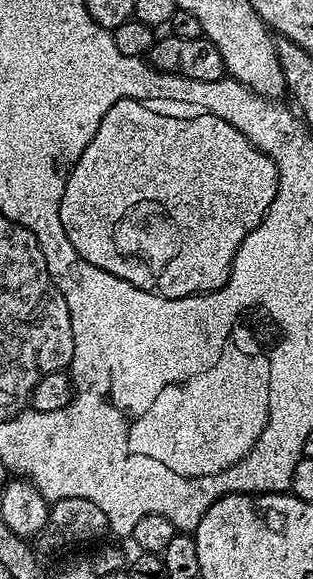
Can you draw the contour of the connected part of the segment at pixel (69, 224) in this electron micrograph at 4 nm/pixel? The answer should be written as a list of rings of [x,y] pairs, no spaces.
[[[130,97],[115,103],[107,115],[99,123],[99,131],[95,131],[95,139],[87,143],[83,155],[73,165],[65,184],[63,199],[59,203],[59,223],[63,223],[63,231],[67,231],[67,239],[71,239],[71,247],[87,263],[131,283],[157,297],[196,297],[206,293],[214,293],[227,283],[231,275],[231,267],[235,259],[235,251],[239,251],[239,243],[259,227],[259,223],[269,213],[271,203],[277,190],[277,168],[275,163],[263,151],[250,143],[231,123],[219,119],[210,113],[194,112],[194,117],[172,117],[169,113],[156,113],[152,104],[144,101],[133,101]]]

